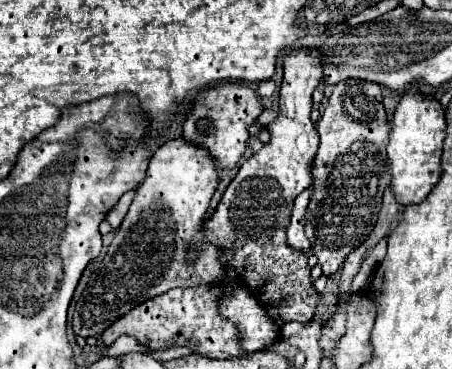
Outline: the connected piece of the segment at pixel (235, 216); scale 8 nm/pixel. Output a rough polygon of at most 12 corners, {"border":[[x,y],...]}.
{"border":[[319,49],[283,57],[271,141],[243,161],[203,241],[273,325],[321,303],[287,245],[319,145]]}

